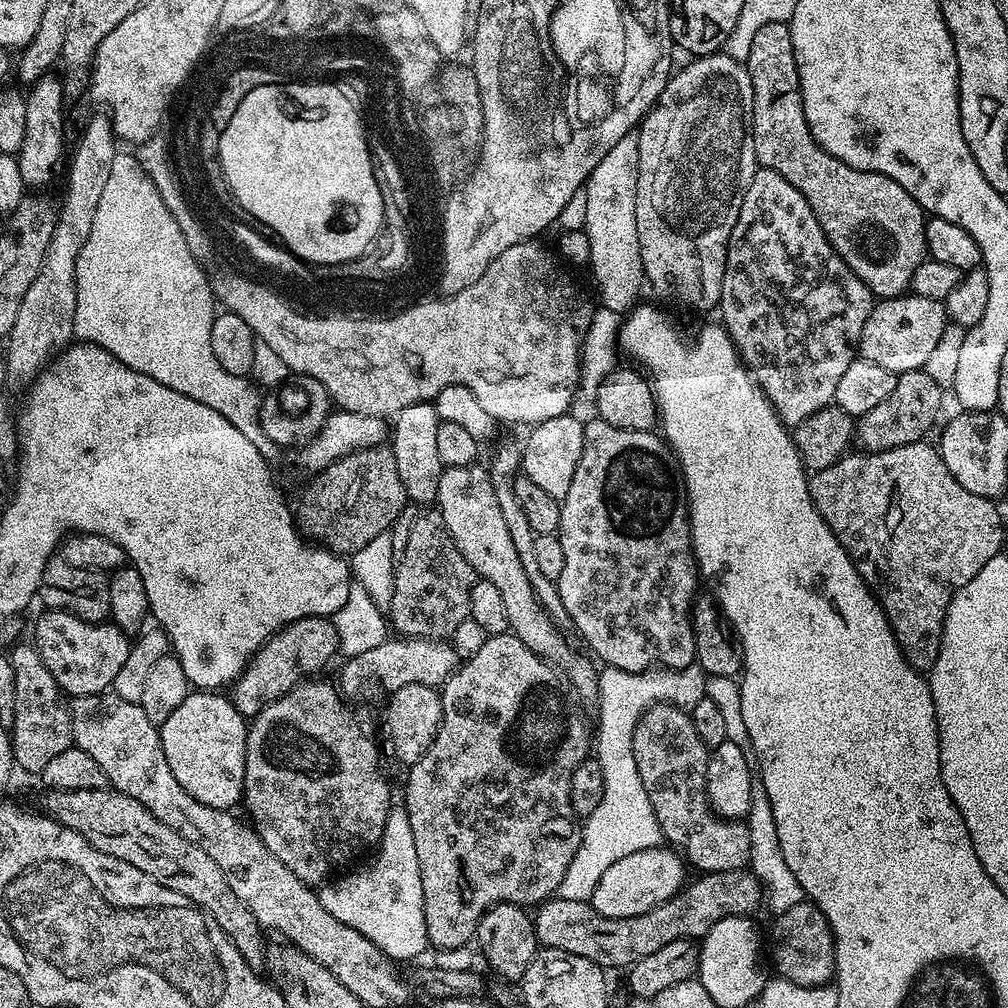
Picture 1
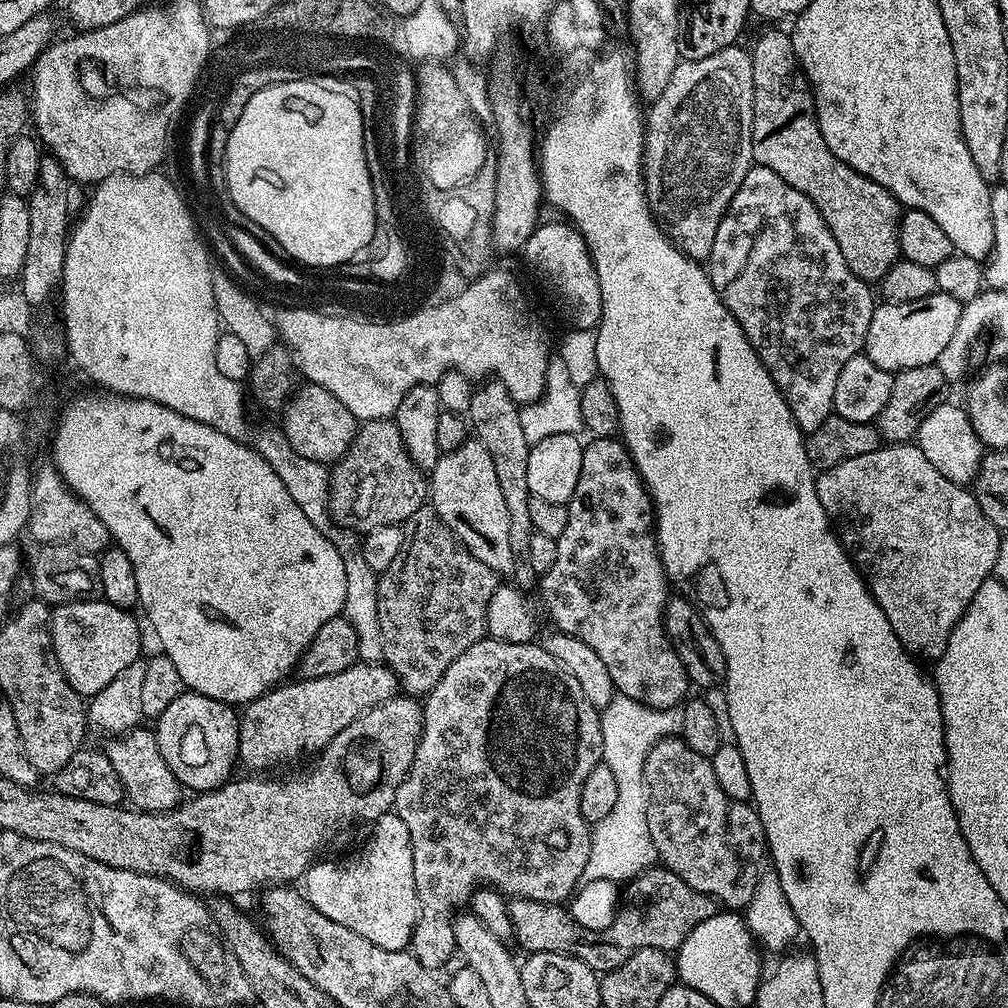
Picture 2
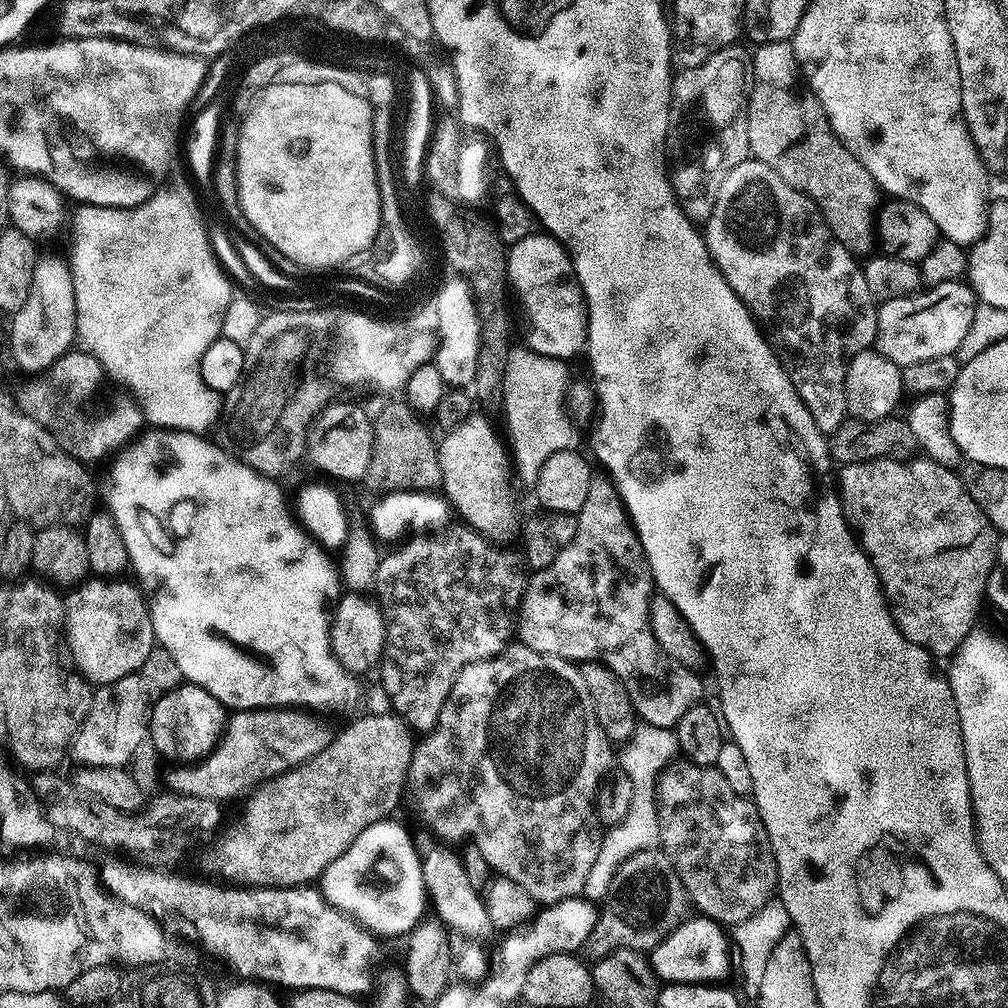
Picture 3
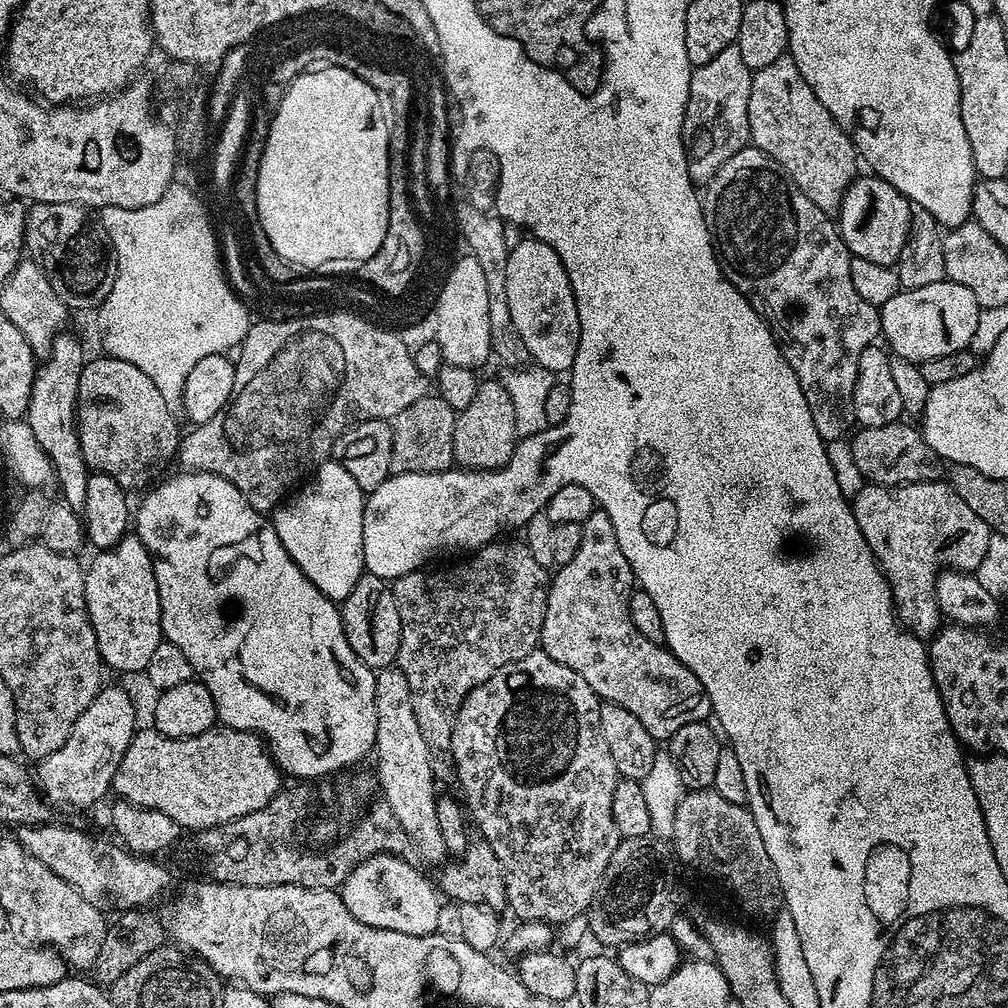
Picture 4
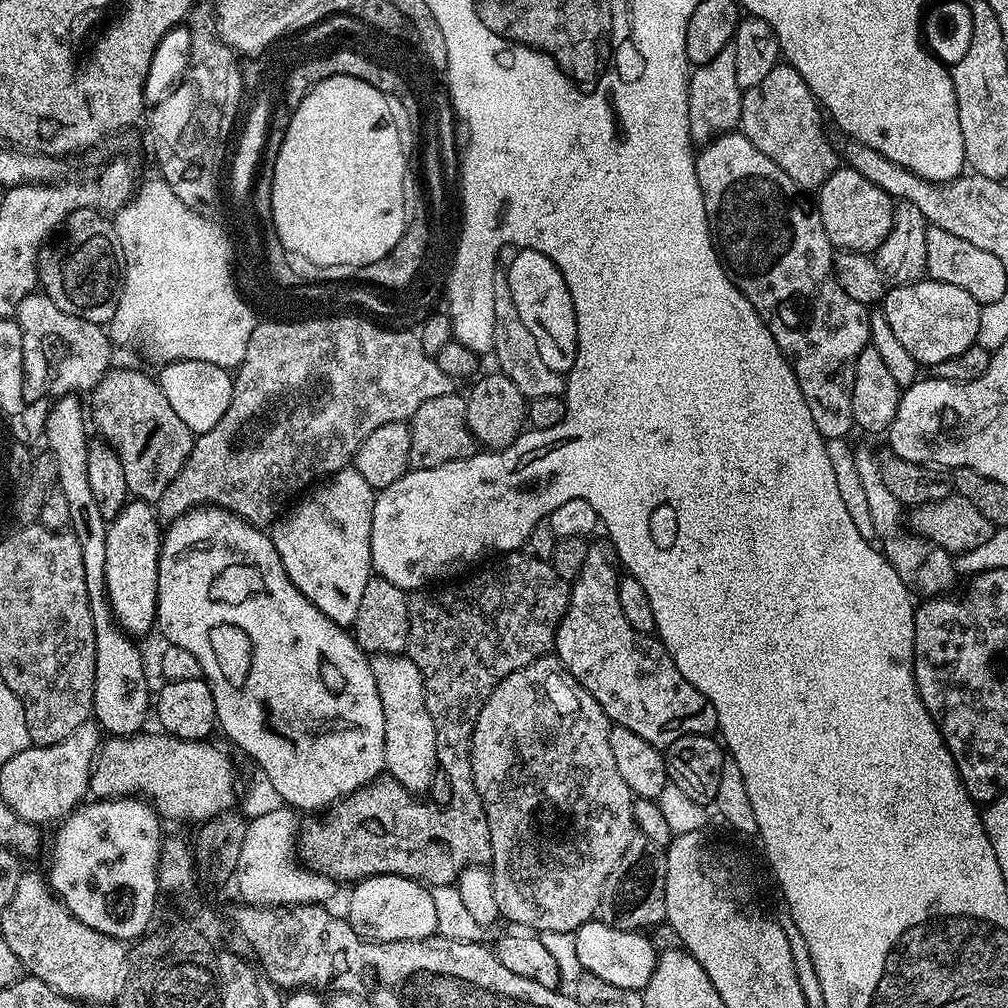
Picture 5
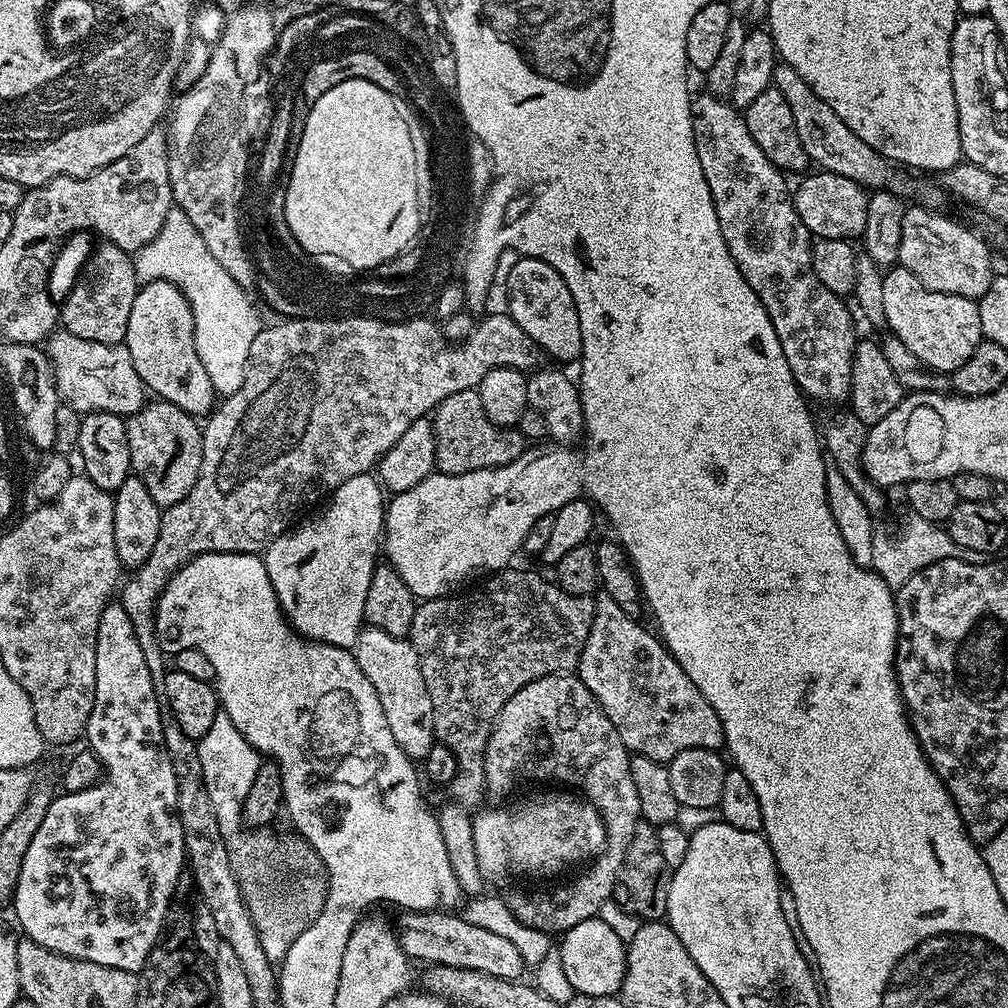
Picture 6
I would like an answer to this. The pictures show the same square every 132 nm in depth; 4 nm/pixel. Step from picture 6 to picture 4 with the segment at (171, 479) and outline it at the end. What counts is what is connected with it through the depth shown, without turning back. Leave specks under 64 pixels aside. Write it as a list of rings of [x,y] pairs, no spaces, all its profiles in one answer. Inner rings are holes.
[[[110,355],[103,359],[89,359],[78,378],[76,433],[82,458],[92,472],[114,478],[118,486],[144,490],[161,475],[160,463],[174,460],[182,443],[182,431],[176,426],[173,405],[162,398],[158,386],[138,366]]]

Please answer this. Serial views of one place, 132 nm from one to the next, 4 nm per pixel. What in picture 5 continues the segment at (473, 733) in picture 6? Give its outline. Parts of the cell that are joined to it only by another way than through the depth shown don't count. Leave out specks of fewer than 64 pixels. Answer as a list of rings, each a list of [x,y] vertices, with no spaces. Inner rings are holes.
[[[517,550],[497,560],[500,561],[493,568],[464,578],[469,580],[461,579],[427,590],[416,590],[408,596],[410,634],[406,654],[424,676],[426,710],[430,710],[438,721],[438,768],[450,778],[450,802],[441,808],[427,803],[402,805],[396,816],[400,829],[395,832],[388,828],[387,798],[368,796],[369,789],[360,788],[333,804],[326,814],[309,819],[312,821],[303,825],[298,836],[298,856],[308,868],[337,882],[359,882],[365,876],[404,876],[408,880],[418,880],[425,886],[437,888],[455,885],[463,868],[491,865],[490,826],[486,822],[486,810],[478,794],[478,786],[474,786],[474,770],[470,766],[472,731],[486,698],[490,698],[502,678],[553,651],[556,628],[568,609],[570,591],[569,585],[558,578],[558,574],[554,574],[549,561],[540,560],[527,551]],[[396,840],[404,848],[396,848]]]

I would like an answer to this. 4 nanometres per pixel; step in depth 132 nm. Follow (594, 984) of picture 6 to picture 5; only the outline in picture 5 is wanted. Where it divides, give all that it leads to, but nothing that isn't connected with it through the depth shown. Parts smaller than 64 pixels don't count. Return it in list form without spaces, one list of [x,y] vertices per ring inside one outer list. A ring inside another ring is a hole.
[[[593,918],[574,933],[576,960],[584,972],[611,982],[614,986],[643,990],[656,969],[658,948],[647,940],[643,931],[627,932],[612,928],[599,918]]]

